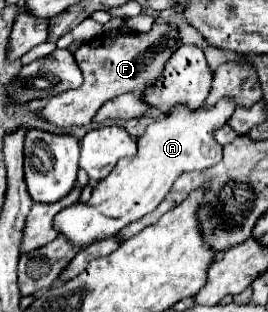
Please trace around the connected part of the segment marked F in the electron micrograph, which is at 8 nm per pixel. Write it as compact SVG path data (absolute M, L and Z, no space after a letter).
M155 22L147 34L123 34L117 38L101 36L93 42L81 44L75 52L75 62L83 72L83 84L75 90L61 92L47 100L47 104L37 112L37 116L53 126L71 128L89 124L93 114L111 98L125 92L143 92L155 78L163 72L165 62L181 46L177 28L171 28L165 22Z

